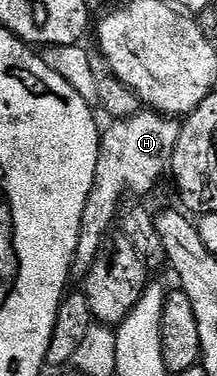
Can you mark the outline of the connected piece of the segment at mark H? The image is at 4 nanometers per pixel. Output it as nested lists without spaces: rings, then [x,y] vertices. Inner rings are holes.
[[[141,109],[132,116],[115,118],[110,123],[111,127],[101,132],[96,177],[84,205],[84,217],[80,221],[80,241],[74,254],[72,271],[75,276],[85,277],[98,260],[98,254],[102,252],[108,239],[106,234],[119,218],[126,190],[134,195],[146,195],[161,181],[162,174],[167,174],[176,141],[182,132],[182,123],[174,119],[177,118],[154,109]]]

